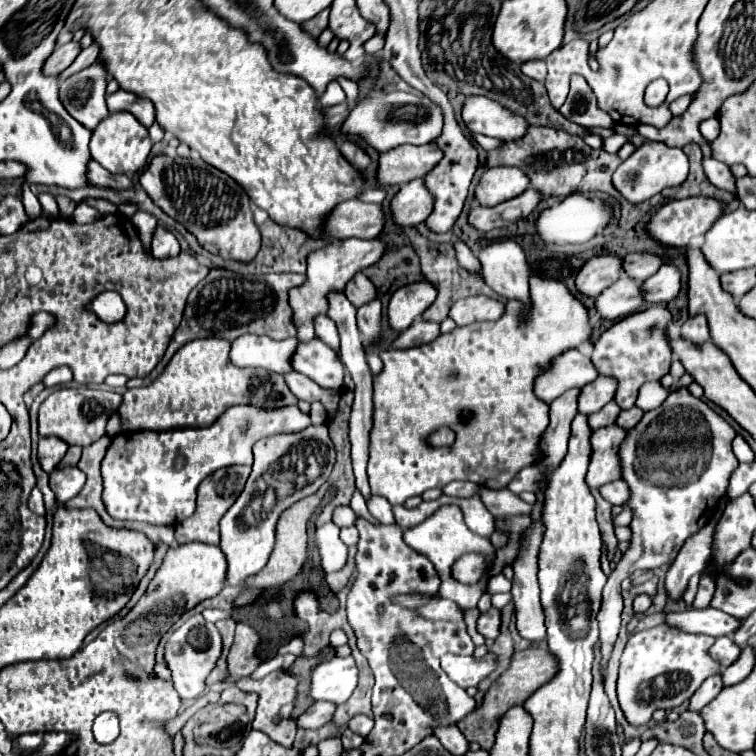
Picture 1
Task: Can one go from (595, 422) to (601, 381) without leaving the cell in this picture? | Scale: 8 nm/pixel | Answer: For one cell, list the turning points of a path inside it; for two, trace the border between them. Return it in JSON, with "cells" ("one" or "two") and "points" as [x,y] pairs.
{"cells":"two","points":[[589,415],[599,412],[606,404],[614,400]]}

